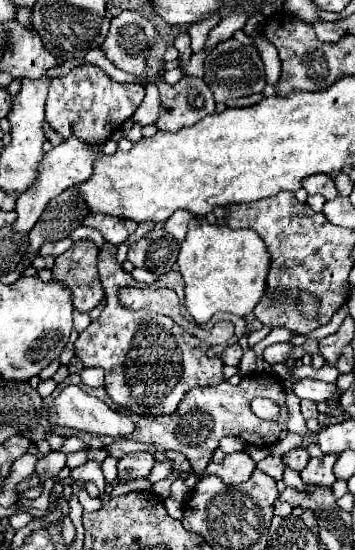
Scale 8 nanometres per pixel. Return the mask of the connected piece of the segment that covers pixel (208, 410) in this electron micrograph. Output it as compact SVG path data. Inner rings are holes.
M249 374L241 380L239 386L231 386L229 382L223 382L215 388L193 388L191 392L185 394L181 400L179 408L175 414L165 414L165 416L139 416L131 414L135 432L129 436L135 442L149 442L157 450L177 450L187 456L195 472L203 472L207 462L211 460L213 450L217 448L219 440L223 436L237 436L243 438L247 444L253 444L257 448L269 448L279 440L279 434L287 430L287 420L289 414L285 410L285 394L279 388L279 382L267 374ZM263 396L269 400L277 400L281 408L281 416L275 422L267 422L257 418L249 404L253 398Z

